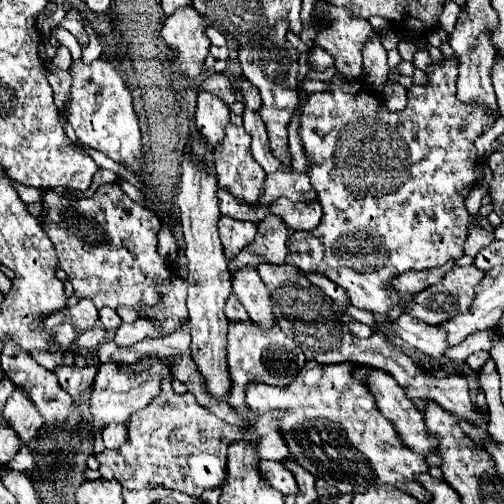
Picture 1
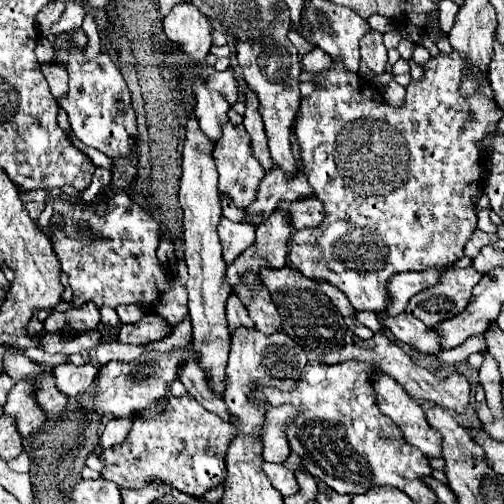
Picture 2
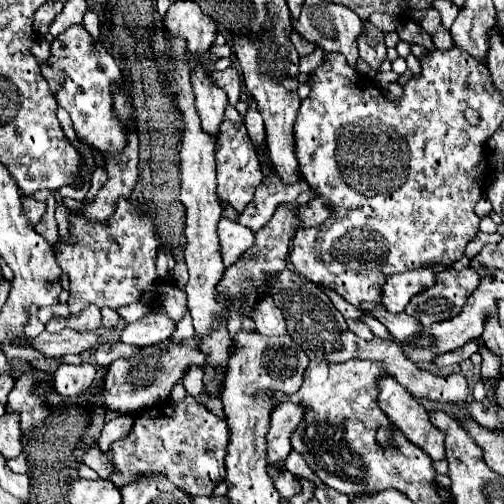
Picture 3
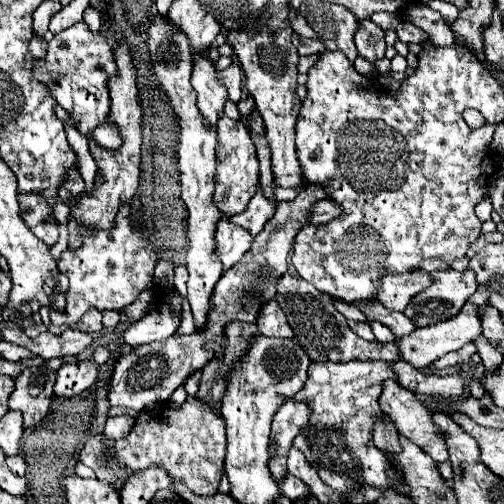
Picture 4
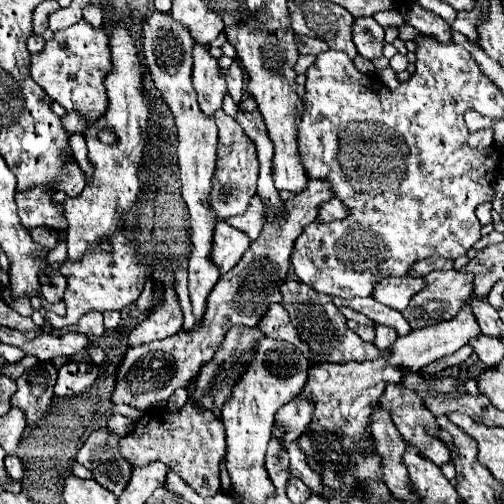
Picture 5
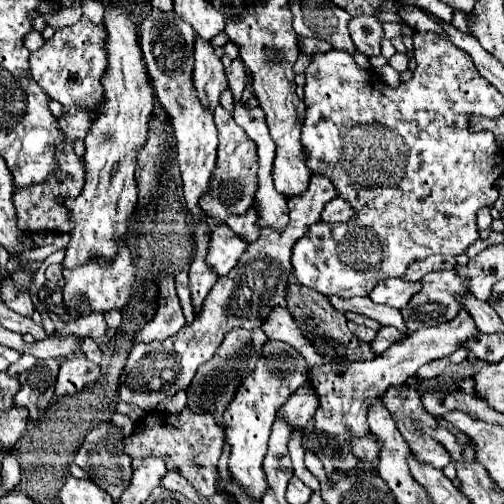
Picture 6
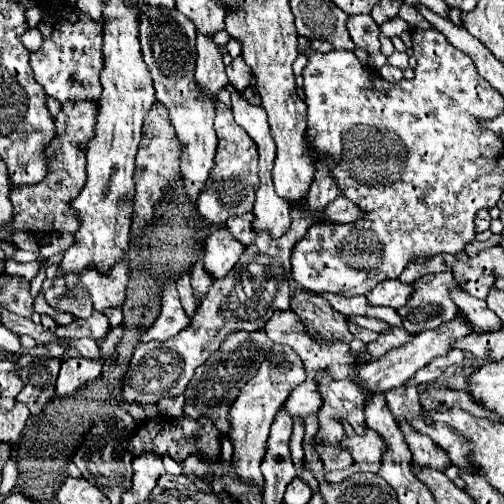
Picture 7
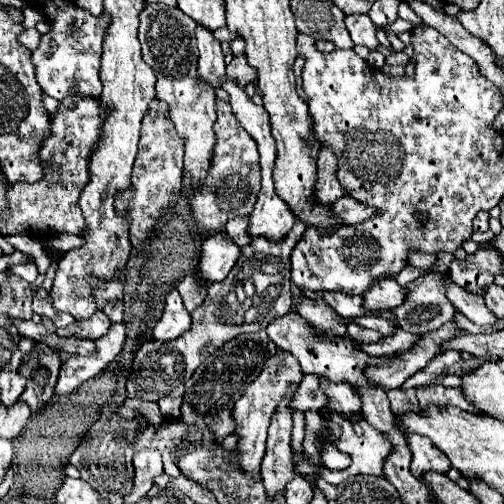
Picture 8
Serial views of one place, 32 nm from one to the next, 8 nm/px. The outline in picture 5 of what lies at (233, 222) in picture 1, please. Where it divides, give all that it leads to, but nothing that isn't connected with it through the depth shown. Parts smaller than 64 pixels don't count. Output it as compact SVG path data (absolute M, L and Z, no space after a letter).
M226 220L216 222L212 260L220 266L222 274L238 264L240 256L248 248L248 244L250 244L250 238L246 232L230 226Z

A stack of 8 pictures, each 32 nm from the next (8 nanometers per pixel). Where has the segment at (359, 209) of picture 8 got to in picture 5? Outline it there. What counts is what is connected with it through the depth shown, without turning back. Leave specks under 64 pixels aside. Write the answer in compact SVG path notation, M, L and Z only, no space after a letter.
M328 200L324 204L320 204L320 214L316 216L316 222L332 222L332 220L340 220L346 218L348 212L344 208L344 204L340 200Z

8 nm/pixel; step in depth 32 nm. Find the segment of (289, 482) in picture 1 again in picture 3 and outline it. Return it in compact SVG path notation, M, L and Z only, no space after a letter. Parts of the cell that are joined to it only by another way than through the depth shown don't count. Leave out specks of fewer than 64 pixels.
M268 464L268 476L272 478L272 482L282 498L292 498L294 494L298 494L302 490L300 484L296 482L296 476L284 468Z

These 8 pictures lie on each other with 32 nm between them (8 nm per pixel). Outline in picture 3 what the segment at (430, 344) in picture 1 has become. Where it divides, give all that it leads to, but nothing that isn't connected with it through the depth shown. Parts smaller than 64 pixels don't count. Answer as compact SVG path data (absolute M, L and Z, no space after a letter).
M376 308L376 310L372 310L372 316L376 316L390 330L390 334L394 336L396 342L418 336L420 328L422 328L422 324L418 324L418 320L412 320L412 316L408 316L406 312L390 314L390 312L386 312L386 308Z

